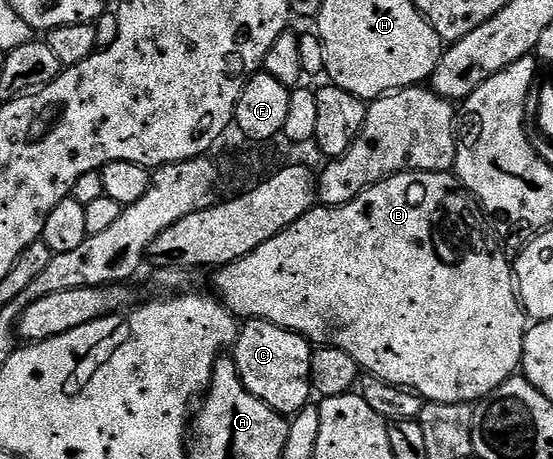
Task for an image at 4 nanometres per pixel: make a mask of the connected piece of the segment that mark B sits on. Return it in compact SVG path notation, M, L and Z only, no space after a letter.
M399 172L396 176L387 176L382 182L370 186L358 198L340 208L317 206L294 226L282 230L270 242L262 242L258 250L246 254L241 260L227 264L225 268L215 269L215 295L221 304L237 318L265 320L282 326L299 336L306 337L316 346L341 348L358 362L358 366L369 376L376 376L400 388L408 388L424 397L428 402L450 402L451 404L472 404L484 399L502 382L517 375L524 362L524 333L526 331L526 313L516 291L514 268L504 257L502 249L496 245L494 237L488 233L489 221L477 199L456 179L452 172Z

